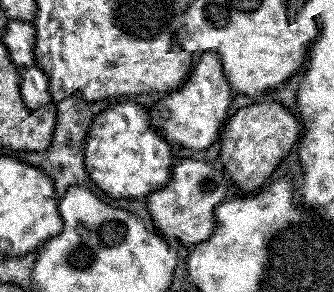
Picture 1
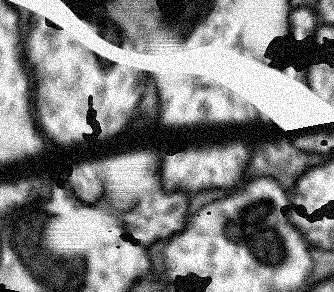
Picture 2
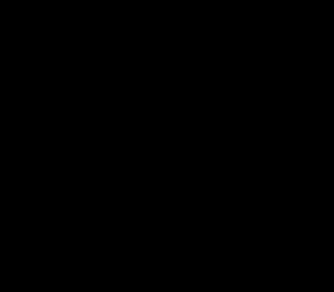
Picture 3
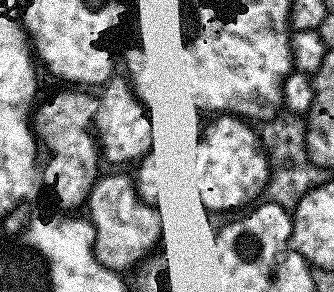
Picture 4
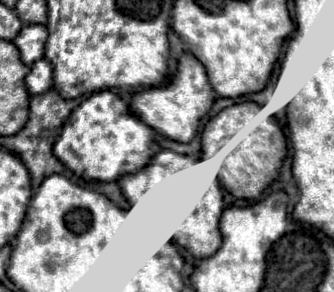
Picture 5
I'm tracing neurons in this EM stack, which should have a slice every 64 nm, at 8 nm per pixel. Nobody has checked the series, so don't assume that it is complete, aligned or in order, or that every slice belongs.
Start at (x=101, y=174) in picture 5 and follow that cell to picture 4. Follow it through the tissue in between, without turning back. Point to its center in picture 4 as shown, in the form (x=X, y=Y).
(x=224, y=167)

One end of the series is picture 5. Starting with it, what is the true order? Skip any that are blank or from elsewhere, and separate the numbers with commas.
5, 4, 1, 2

